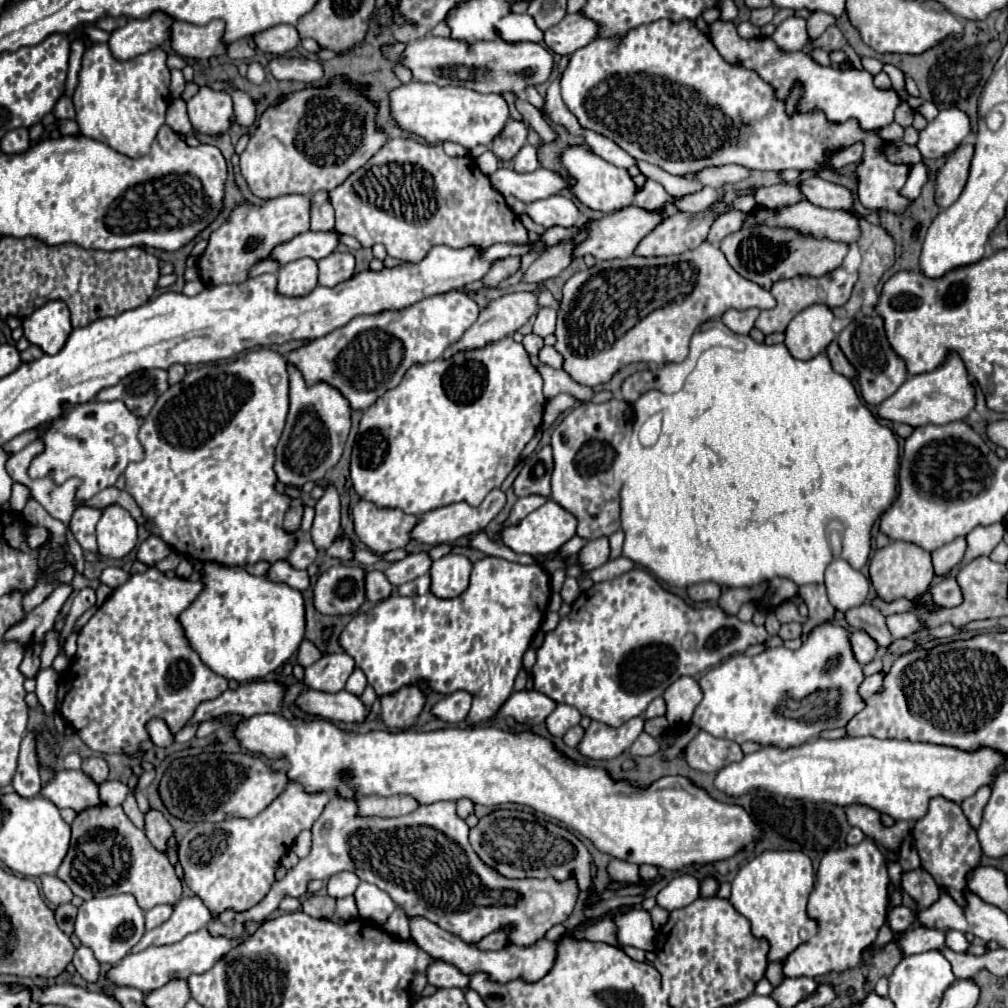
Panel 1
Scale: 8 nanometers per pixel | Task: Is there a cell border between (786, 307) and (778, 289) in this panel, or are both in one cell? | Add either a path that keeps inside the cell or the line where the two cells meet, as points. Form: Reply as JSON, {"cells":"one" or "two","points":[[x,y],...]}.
{"cells":"one","points":[[788,298]]}

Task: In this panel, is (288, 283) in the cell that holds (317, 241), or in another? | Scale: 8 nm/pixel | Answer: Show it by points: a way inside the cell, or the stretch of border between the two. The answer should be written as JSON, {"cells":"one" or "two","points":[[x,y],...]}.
{"cells":"two","points":[[280,267],[304,257],[311,257],[313,260],[318,261]]}

